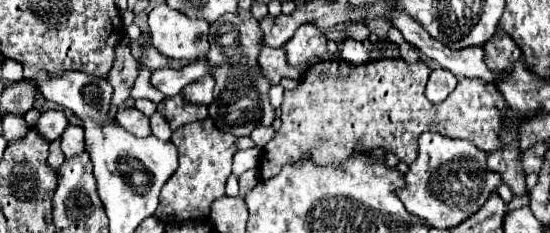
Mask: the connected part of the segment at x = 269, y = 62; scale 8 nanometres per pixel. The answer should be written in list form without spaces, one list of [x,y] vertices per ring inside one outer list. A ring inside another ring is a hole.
[[[263,48],[261,50],[259,66],[263,68],[263,74],[271,80],[271,84],[279,84],[281,78],[299,80],[303,76],[303,72],[307,70],[307,64],[301,64],[299,68],[291,68],[287,64],[285,52],[283,50],[275,50],[275,48]]]

